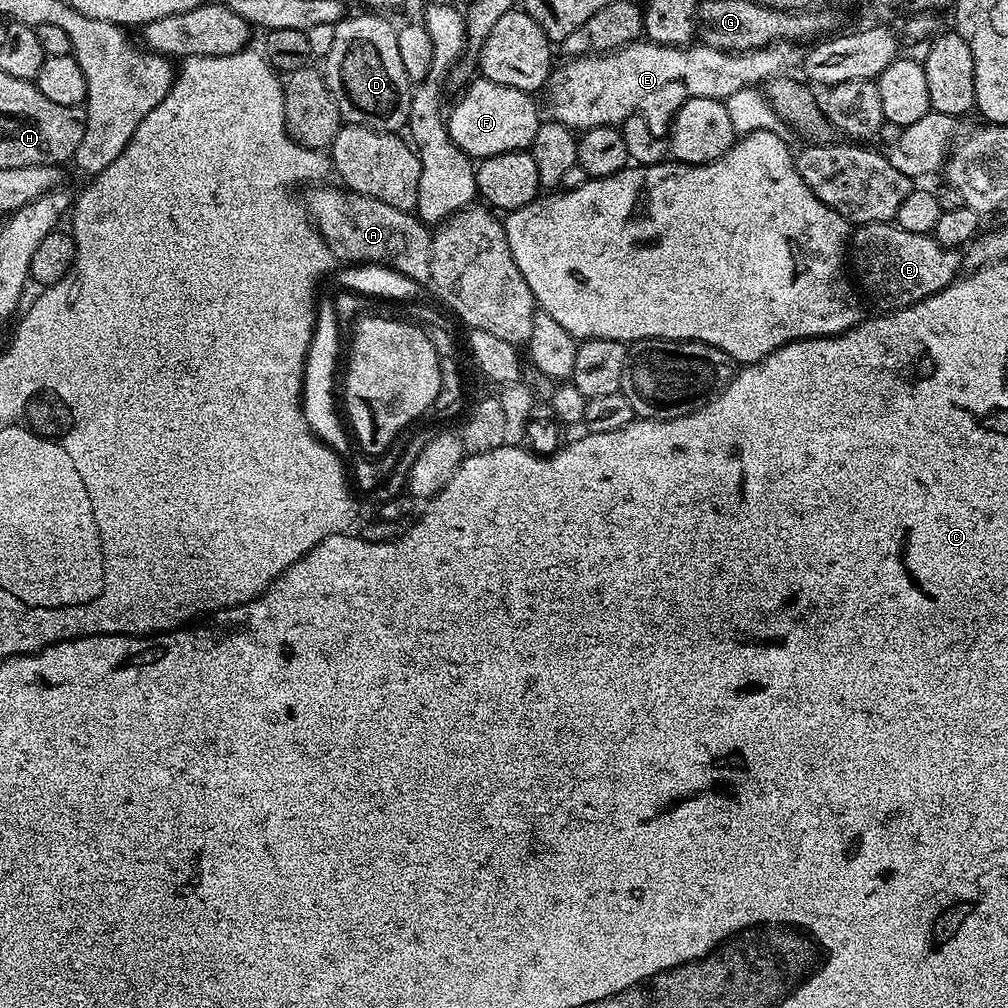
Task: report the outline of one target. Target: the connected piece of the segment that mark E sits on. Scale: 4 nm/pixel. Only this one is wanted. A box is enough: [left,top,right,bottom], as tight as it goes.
[546,38,788,130]

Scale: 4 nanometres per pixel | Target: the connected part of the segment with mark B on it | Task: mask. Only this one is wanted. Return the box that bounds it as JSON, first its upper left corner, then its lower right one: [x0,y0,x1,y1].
[850,222,958,312]

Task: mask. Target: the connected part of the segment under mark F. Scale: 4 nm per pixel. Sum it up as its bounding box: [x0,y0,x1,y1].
[446,79,542,161]

